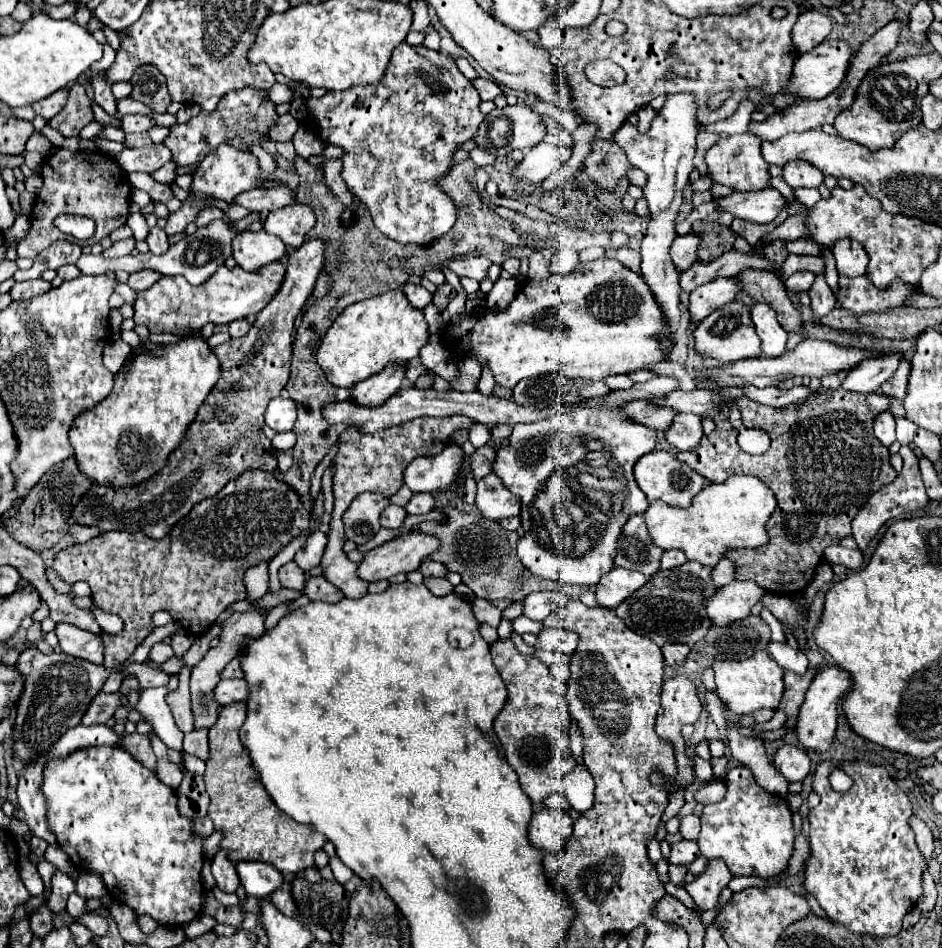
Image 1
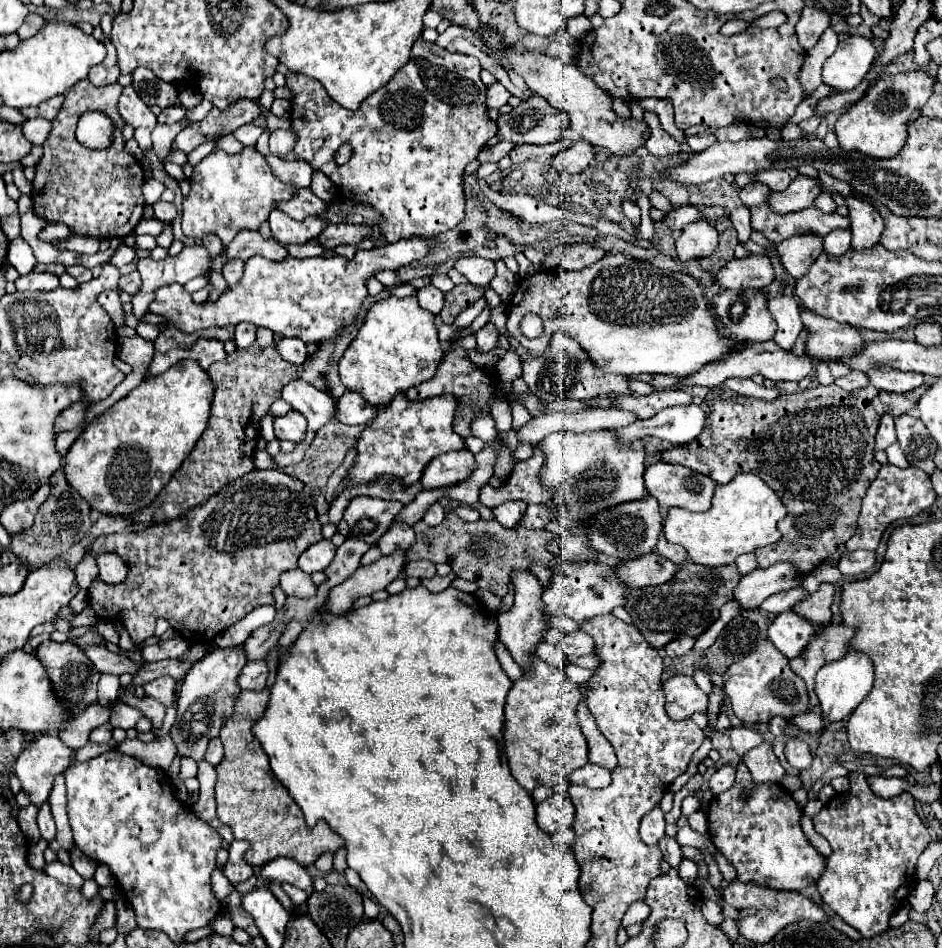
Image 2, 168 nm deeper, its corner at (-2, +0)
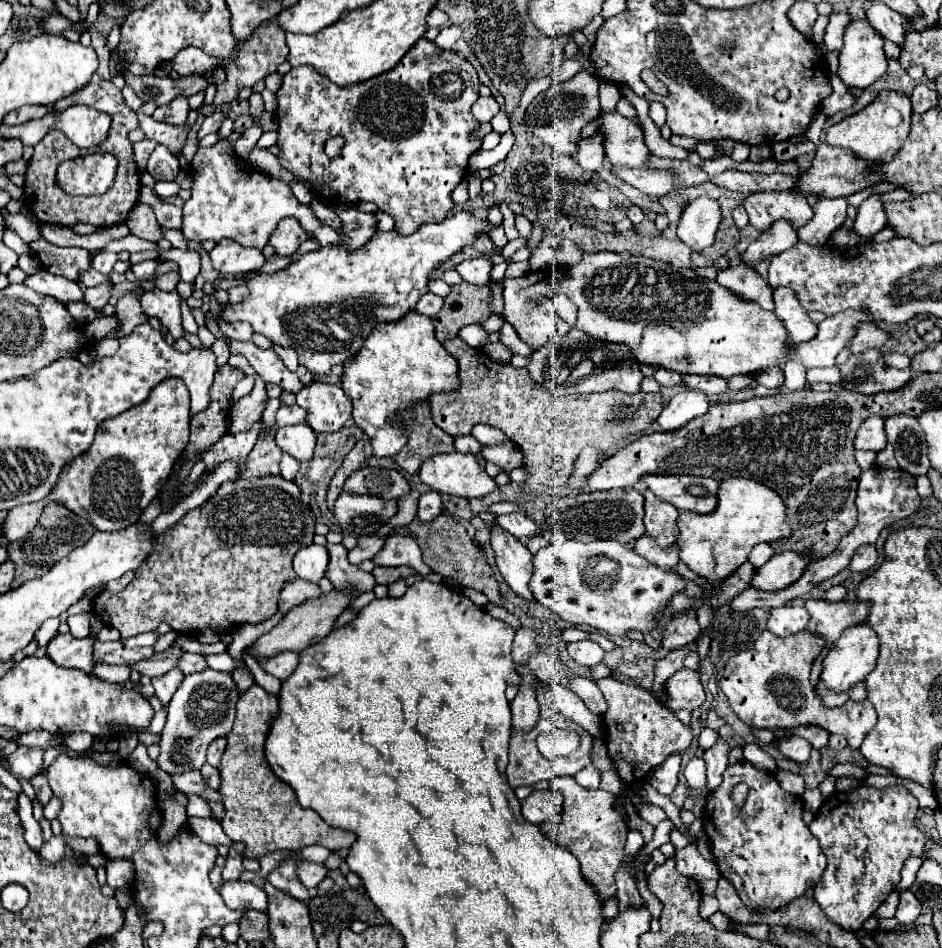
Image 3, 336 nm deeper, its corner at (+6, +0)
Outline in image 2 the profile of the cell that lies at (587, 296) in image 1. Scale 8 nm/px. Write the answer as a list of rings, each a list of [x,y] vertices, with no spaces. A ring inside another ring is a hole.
[[[605,254],[593,266],[575,272],[545,270],[523,278],[523,290],[519,288],[515,292],[509,306],[507,332],[531,356],[543,354],[551,346],[555,332],[565,332],[579,342],[579,346],[587,352],[589,360],[599,372],[623,374],[629,378],[643,372],[673,374],[683,378],[685,374],[691,374],[693,370],[705,366],[705,362],[713,362],[713,358],[721,358],[721,354],[729,354],[729,350],[735,350],[729,340],[717,334],[709,302],[705,300],[705,292],[703,288],[699,288],[699,282],[695,278],[685,272],[665,272],[651,262],[633,260],[623,254]],[[527,312],[535,312],[543,318],[543,334],[539,338],[529,340],[519,332],[519,320]]]

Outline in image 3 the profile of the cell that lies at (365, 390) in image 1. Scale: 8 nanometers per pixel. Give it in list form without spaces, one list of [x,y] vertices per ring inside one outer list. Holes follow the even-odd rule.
[[[313,382],[297,392],[297,404],[307,410],[309,426],[321,432],[337,432],[351,420],[351,402],[341,386]]]

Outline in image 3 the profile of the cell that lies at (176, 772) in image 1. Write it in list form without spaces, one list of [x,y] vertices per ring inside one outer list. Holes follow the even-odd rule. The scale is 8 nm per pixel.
[[[187,794],[187,796],[189,796],[189,806],[187,806],[187,814],[189,816],[211,818],[211,810],[209,810],[207,802],[201,796],[195,796],[195,794]]]

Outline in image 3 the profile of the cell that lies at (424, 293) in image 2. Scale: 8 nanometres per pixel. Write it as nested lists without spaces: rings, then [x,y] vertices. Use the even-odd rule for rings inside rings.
[[[427,292],[427,294],[421,296],[421,300],[417,302],[417,308],[415,308],[415,310],[417,310],[419,314],[423,314],[423,316],[433,318],[433,316],[441,310],[441,306],[443,306],[443,300],[441,300],[439,296]]]

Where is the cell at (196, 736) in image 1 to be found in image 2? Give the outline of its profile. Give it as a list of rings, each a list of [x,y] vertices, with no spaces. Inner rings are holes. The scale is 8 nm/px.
[[[219,738],[209,740],[207,752],[205,752],[205,760],[207,760],[209,764],[217,766],[217,764],[221,762],[221,758],[223,758],[223,744],[221,744],[221,740],[219,740]]]

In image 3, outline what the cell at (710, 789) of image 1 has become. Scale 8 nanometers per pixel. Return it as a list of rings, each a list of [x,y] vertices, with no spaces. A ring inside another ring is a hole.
[[[719,736],[719,740],[715,742],[713,748],[705,750],[703,760],[707,764],[707,788],[713,792],[723,778],[723,772],[727,768],[727,754],[729,754],[729,744]]]

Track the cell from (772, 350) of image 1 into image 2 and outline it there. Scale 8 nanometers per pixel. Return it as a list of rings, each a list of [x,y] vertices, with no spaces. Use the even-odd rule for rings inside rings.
[[[777,296],[769,300],[769,312],[773,320],[777,322],[777,332],[773,336],[773,342],[781,350],[791,350],[795,338],[803,330],[801,318],[799,318],[799,306],[789,296]]]

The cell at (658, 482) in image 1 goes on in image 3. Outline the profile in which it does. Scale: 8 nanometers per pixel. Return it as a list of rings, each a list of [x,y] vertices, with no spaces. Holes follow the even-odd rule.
[[[647,474],[643,482],[655,496],[661,496],[681,512],[711,514],[717,508],[719,482],[713,478]]]

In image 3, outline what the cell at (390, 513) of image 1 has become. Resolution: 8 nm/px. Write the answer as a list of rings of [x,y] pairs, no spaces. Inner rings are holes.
[[[393,534],[385,540],[385,546],[375,554],[377,566],[411,566],[417,574],[425,576],[431,568],[421,560],[421,550],[411,536]]]

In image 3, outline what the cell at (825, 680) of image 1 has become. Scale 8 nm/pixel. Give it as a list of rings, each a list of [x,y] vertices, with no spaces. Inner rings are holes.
[[[867,622],[849,626],[843,630],[841,638],[829,652],[829,656],[823,660],[823,670],[821,670],[821,680],[827,684],[829,690],[833,692],[847,692],[853,684],[865,680],[865,676],[875,668],[875,660],[879,656],[879,636]]]

